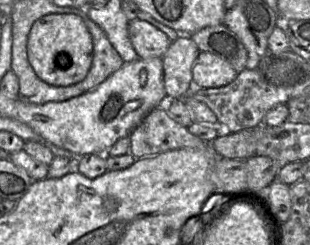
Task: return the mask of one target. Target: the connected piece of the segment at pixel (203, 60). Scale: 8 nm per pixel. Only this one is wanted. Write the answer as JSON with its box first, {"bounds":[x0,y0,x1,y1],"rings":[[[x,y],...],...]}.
{"bounds":[192,51,239,88],"rings":[[[200,51],[192,68],[194,87],[217,88],[228,85],[239,73],[224,59]]]}

